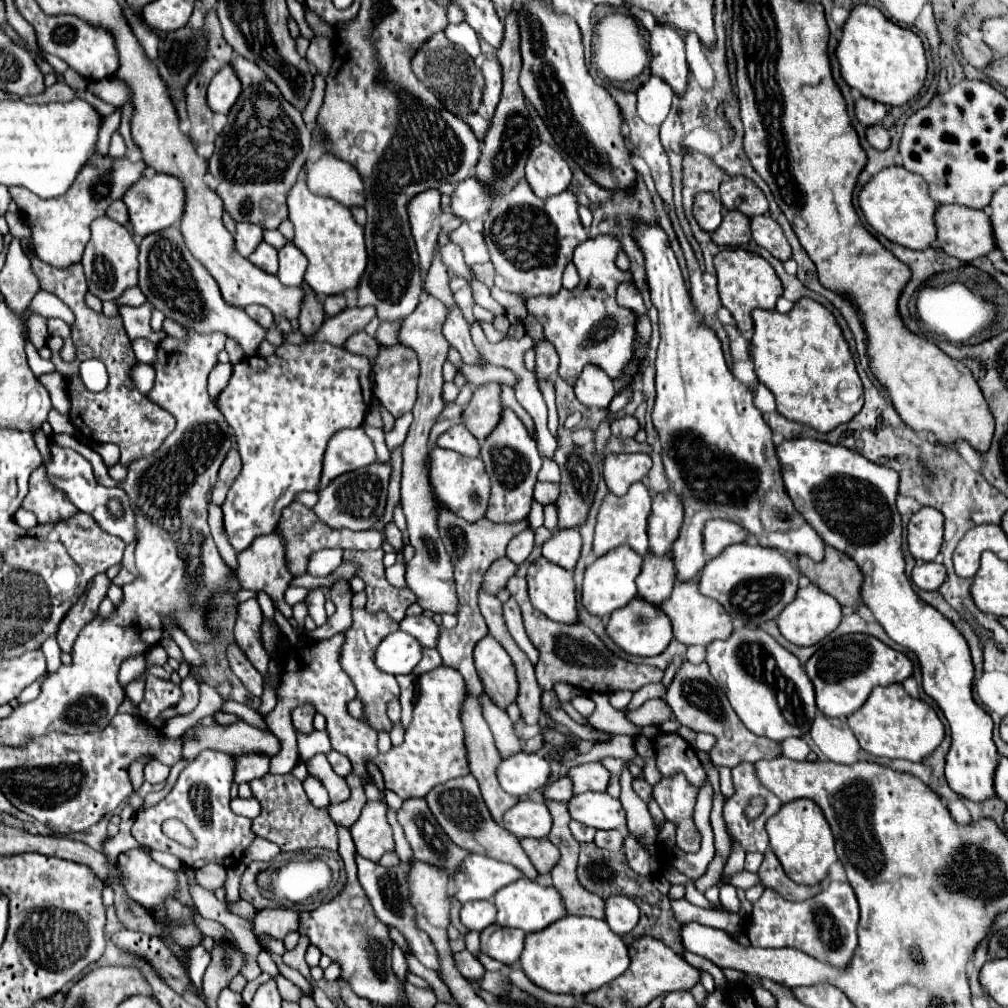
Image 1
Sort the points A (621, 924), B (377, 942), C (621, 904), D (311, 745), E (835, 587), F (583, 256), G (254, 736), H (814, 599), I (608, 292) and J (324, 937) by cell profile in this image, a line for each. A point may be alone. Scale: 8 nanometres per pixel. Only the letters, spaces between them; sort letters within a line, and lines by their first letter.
A C
B J
D
E
F I
G
H

